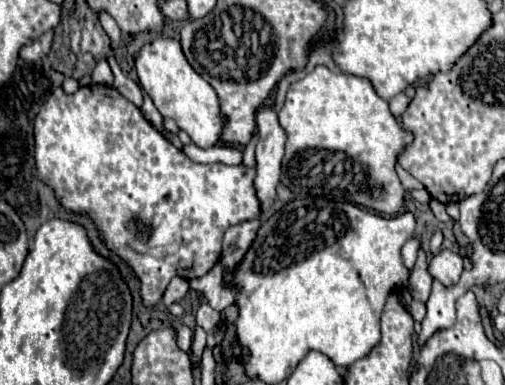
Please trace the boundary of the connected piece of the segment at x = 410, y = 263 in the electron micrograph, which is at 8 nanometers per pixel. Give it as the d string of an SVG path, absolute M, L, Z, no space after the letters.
M411 238L404 244L401 254L408 270L412 270L420 247L420 238Z

